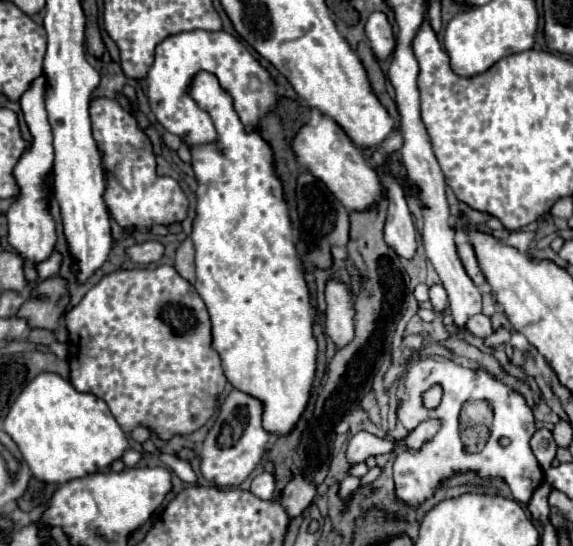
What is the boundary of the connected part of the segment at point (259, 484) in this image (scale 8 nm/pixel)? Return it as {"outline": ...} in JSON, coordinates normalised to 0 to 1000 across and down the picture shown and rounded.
{"outline":[[[457,864],[450,868],[443,879],[440,879],[440,890],[436,890],[436,901],[443,908],[450,908],[454,916],[471,916],[475,905],[478,905],[478,868],[471,864]]]}

